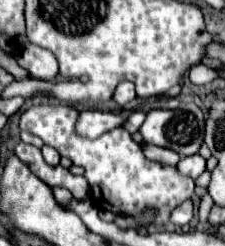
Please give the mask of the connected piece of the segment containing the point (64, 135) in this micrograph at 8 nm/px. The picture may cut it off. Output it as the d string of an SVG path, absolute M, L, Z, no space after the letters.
M37 103L21 113L21 129L29 129L33 135L41 137L45 145L57 149L61 157L67 157L73 161L73 165L85 169L85 179L89 181L89 199L97 209L113 211L115 215L135 215L153 205L157 211L154 224L161 226L168 223L169 215L177 205L191 199L195 191L194 181L179 175L175 167L149 161L125 127L117 127L97 139L89 139L75 131L77 119L79 111L71 105Z

